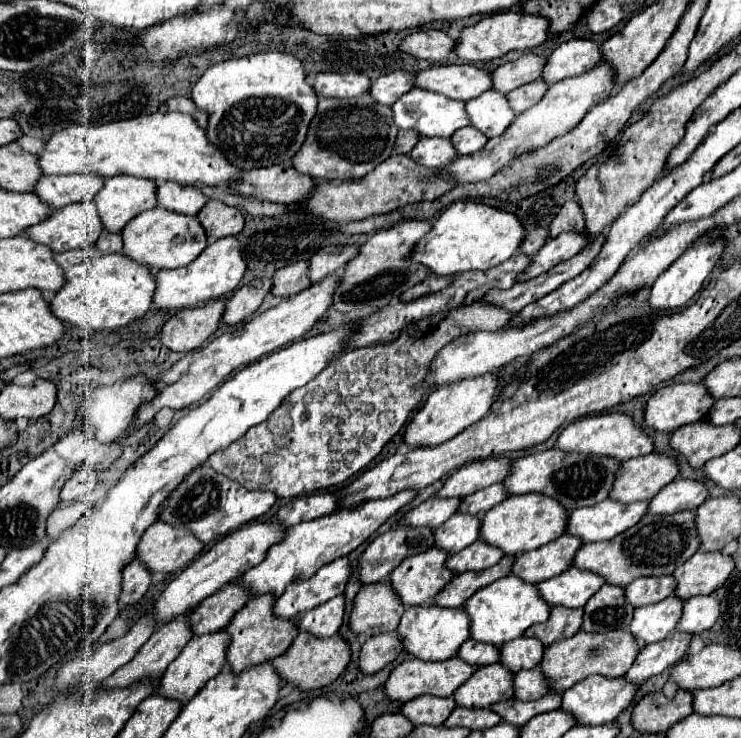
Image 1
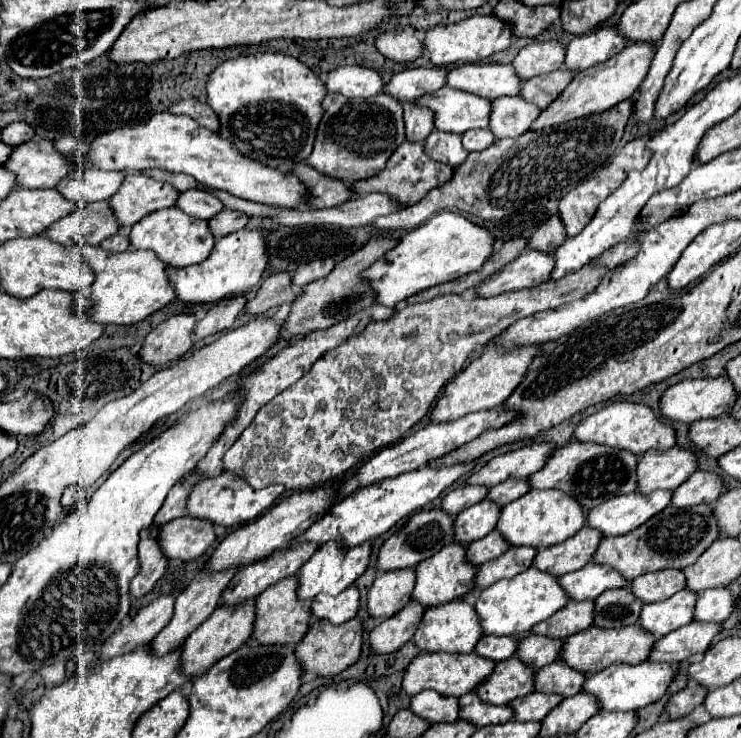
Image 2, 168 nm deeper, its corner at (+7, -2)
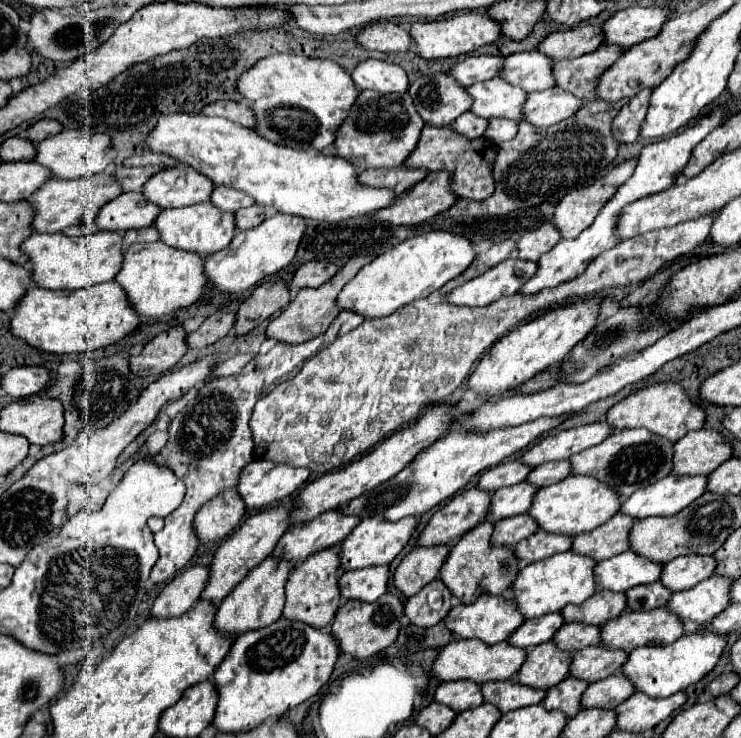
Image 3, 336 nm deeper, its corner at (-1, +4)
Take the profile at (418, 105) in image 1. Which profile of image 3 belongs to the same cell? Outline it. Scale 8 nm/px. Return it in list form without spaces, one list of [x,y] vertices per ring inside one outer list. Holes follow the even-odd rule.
[[[501,78],[475,82],[467,88],[467,94],[473,98],[469,112],[481,118],[521,118],[521,102],[525,100],[525,92]]]

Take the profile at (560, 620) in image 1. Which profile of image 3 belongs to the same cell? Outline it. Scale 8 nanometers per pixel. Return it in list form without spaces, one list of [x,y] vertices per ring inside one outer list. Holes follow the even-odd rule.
[[[597,590],[583,604],[565,606],[561,610],[561,616],[563,616],[565,624],[569,624],[569,622],[585,622],[585,624],[601,626],[607,620],[617,618],[623,610],[625,610],[625,594],[609,592],[609,590]]]

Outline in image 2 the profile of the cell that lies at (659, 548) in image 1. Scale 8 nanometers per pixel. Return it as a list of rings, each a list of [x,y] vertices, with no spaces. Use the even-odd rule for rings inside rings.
[[[697,504],[687,508],[667,506],[663,512],[647,520],[643,526],[615,538],[603,538],[593,562],[607,564],[621,572],[627,580],[633,580],[645,572],[665,570],[665,568],[687,568],[693,564],[701,552],[705,552],[719,538],[717,518],[713,516],[711,504]]]

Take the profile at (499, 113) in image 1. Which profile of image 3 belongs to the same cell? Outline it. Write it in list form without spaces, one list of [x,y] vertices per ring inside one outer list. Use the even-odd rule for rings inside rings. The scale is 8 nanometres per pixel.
[[[549,88],[543,92],[527,94],[527,100],[523,102],[523,120],[531,126],[545,128],[553,126],[553,122],[569,118],[573,112],[577,112],[577,108],[581,108],[579,98],[567,94],[565,90]]]

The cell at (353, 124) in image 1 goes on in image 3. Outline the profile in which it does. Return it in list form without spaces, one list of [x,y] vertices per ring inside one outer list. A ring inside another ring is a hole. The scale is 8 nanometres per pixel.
[[[361,90],[349,116],[337,130],[333,142],[335,154],[349,160],[357,170],[369,168],[397,168],[415,148],[421,128],[421,116],[413,110],[413,100],[409,94],[379,94],[373,90]]]

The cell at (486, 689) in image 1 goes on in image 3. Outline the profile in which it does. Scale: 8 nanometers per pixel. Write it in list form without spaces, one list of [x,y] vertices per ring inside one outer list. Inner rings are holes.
[[[545,642],[527,652],[521,670],[515,674],[515,680],[523,686],[547,690],[549,686],[557,686],[557,682],[567,678],[569,662],[571,652],[559,650],[553,642]]]

